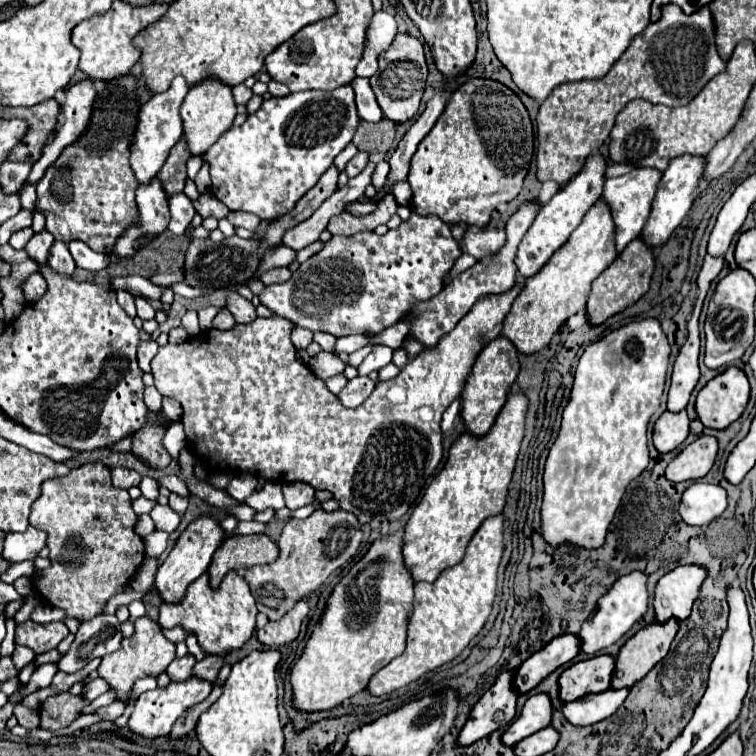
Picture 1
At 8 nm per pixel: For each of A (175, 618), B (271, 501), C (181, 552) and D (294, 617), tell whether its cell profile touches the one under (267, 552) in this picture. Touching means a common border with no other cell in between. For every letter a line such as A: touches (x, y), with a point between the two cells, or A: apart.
A: touches (222, 578)
B: apart
C: touches (212, 555)
D: apart

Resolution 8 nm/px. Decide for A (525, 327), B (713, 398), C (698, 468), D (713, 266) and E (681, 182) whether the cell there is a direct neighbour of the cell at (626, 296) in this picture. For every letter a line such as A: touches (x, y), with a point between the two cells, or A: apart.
A: touches (594, 280)
B: apart
C: apart
D: apart
E: touches (644, 243)

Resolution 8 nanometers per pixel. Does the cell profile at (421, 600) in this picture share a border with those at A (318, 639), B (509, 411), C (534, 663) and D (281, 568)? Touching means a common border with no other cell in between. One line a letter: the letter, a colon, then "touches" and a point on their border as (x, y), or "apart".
A: touches (405, 639)
B: touches (464, 552)
C: apart
D: apart

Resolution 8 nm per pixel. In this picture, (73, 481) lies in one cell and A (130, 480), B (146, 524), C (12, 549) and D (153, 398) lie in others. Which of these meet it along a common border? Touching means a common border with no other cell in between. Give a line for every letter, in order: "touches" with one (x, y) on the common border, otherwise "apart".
A: touches (115, 485)
B: touches (135, 531)
C: touches (41, 530)
D: apart

